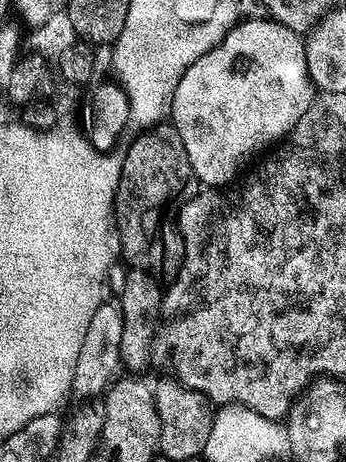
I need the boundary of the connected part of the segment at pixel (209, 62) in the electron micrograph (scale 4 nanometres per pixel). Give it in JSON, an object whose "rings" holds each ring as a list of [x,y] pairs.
{"rings":[[[246,17],[235,23],[220,45],[188,65],[172,97],[169,118],[180,133],[180,141],[184,141],[193,178],[197,182],[199,179],[206,189],[222,189],[233,184],[239,178],[238,170],[257,151],[265,152],[289,135],[296,121],[308,113],[315,94],[316,88],[308,73],[306,45],[299,32],[269,17]]]}

